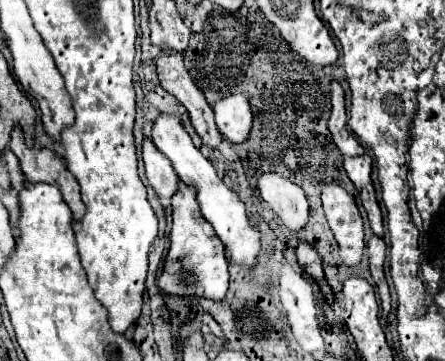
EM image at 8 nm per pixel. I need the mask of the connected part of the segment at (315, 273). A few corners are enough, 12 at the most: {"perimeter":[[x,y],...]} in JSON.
{"perimeter":[[309,244],[297,246],[297,262],[319,284],[331,304],[331,286],[325,280],[321,258]]}

